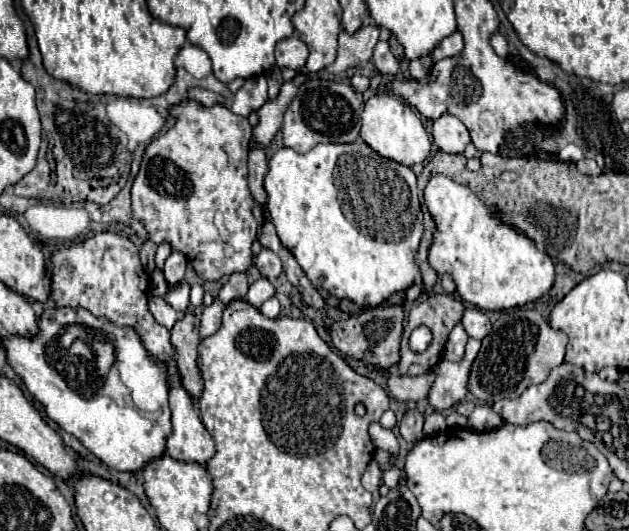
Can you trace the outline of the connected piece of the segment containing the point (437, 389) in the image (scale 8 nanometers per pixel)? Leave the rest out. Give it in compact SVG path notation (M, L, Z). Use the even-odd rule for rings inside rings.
M468 338L466 344L466 354L460 362L448 362L442 360L436 370L436 382L432 384L432 390L428 394L428 402L432 410L444 412L450 410L452 406L460 404L466 394L468 394L468 370L472 364L472 358L476 358L480 350L480 340Z

